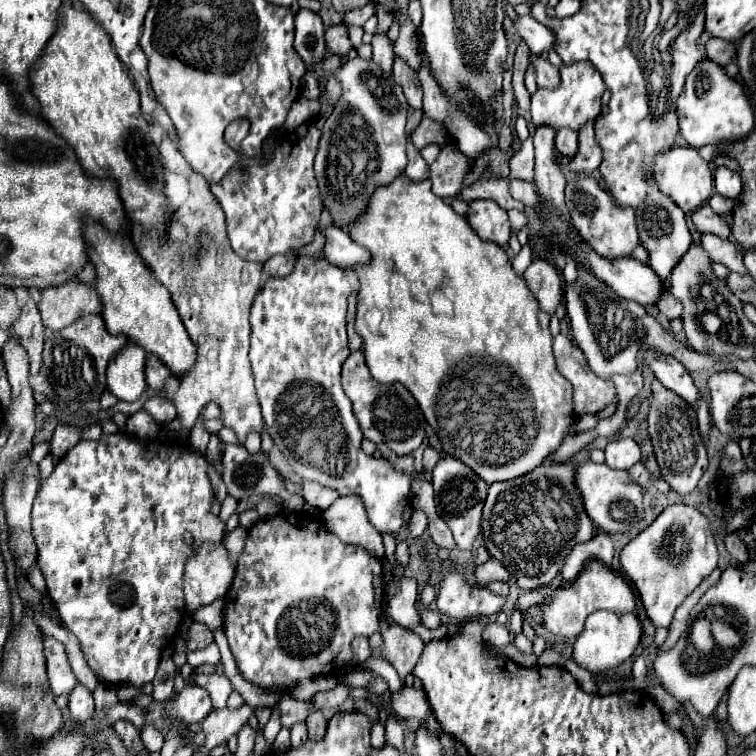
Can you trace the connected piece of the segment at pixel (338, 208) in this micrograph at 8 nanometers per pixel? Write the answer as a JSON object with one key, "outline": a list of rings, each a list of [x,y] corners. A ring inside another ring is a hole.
{"outline":[[[358,56],[346,60],[334,76],[340,80],[344,94],[324,124],[314,170],[322,202],[332,212],[334,224],[348,230],[348,224],[364,212],[368,196],[376,186],[390,184],[408,164],[404,148],[408,104],[392,74],[382,72],[372,60]]]}

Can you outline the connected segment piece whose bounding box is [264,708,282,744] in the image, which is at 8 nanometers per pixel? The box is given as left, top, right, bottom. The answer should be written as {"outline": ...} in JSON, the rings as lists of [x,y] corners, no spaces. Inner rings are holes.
{"outline":[[[274,708],[274,714],[272,714],[272,718],[268,720],[268,724],[264,726],[264,736],[266,736],[266,740],[272,744],[274,742],[274,738],[276,738],[276,734],[280,732],[280,714],[276,712],[276,708]]]}

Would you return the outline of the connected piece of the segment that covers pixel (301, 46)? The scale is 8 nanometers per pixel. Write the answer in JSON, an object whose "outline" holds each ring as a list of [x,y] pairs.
{"outline":[[[300,8],[296,12],[296,40],[294,40],[294,48],[304,58],[308,68],[312,68],[312,64],[320,62],[322,56],[326,54],[322,18],[316,12],[308,10],[308,8]]]}

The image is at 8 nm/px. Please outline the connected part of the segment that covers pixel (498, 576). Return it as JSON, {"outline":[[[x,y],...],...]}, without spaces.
{"outline":[[[490,558],[486,564],[478,566],[476,568],[476,576],[478,576],[478,580],[482,584],[496,582],[496,580],[510,580],[510,572],[504,566],[500,566],[500,562],[494,560],[494,558]]]}

